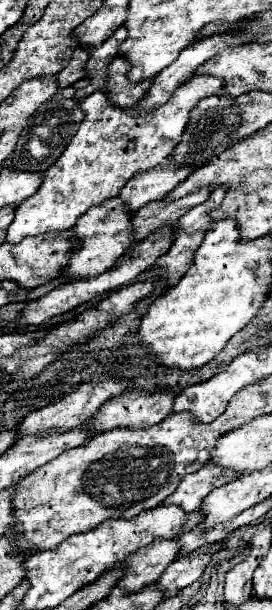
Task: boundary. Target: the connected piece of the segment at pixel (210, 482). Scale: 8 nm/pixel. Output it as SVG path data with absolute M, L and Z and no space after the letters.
M211 464L203 466L201 470L187 474L173 496L169 496L169 500L163 502L163 506L169 504L177 504L181 506L185 512L193 512L201 508L201 500L213 490L219 488L221 484L227 484L229 480L235 480L237 472L225 472L223 468L213 468Z

